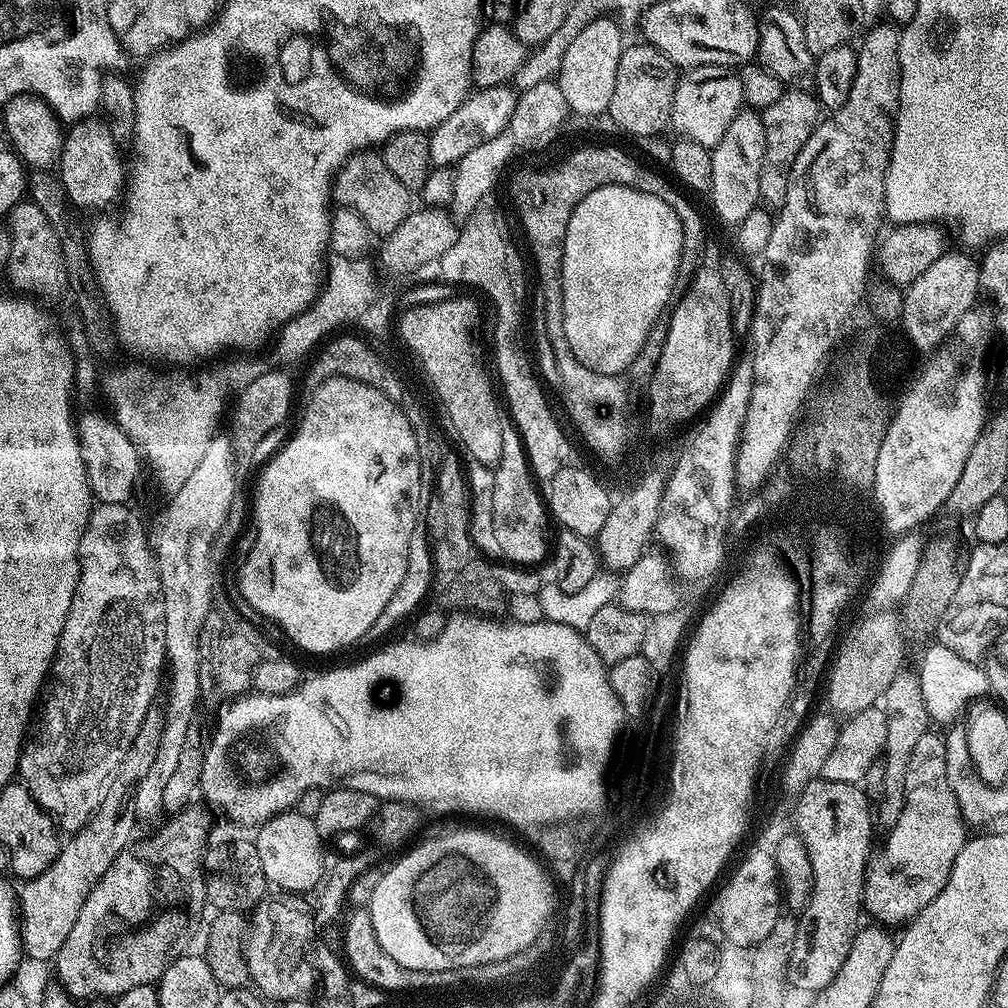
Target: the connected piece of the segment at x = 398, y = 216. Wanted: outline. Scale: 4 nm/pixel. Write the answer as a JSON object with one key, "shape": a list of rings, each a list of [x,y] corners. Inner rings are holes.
{"shape":[[[365,150],[354,152],[348,160],[336,172],[332,181],[331,199],[339,207],[354,210],[362,222],[377,237],[387,238],[413,211],[413,193],[409,192],[398,178],[394,178],[394,173],[387,168],[383,155],[376,150]]]}

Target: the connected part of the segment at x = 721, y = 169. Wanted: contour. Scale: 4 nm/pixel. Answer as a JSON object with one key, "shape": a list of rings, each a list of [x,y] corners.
{"shape":[[[742,110],[730,124],[722,142],[711,149],[714,178],[712,179],[712,208],[720,220],[725,220],[731,226],[739,226],[746,214],[750,214],[761,203],[760,175],[764,165],[766,150],[766,134],[764,121],[749,110]]]}

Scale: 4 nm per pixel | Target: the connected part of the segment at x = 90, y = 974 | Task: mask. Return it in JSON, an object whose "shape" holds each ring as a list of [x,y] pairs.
{"shape":[[[106,870],[106,874],[102,874],[96,888],[90,890],[86,902],[82,902],[82,910],[78,910],[78,922],[74,922],[70,934],[66,934],[66,942],[62,942],[58,954],[54,957],[55,979],[58,981],[59,987],[63,988],[76,1002],[96,1000],[99,996],[115,998],[126,994],[126,990],[130,990],[134,986],[155,985],[162,973],[177,958],[185,955],[184,951],[180,949],[180,934],[176,932],[180,928],[172,928],[172,924],[180,924],[180,918],[176,918],[176,916],[162,918],[162,922],[152,926],[146,934],[130,936],[128,940],[124,938],[124,934],[118,934],[118,922],[114,922],[116,918],[112,914],[114,904],[108,904],[108,902],[112,902],[112,896],[118,896],[118,880],[126,880],[126,878],[110,876],[110,870]]]}

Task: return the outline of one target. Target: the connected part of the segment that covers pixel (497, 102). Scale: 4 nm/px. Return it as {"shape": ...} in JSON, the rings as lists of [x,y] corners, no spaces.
{"shape":[[[511,87],[481,88],[473,91],[467,100],[462,101],[458,110],[446,118],[437,128],[431,129],[428,141],[430,154],[428,159],[431,167],[448,168],[460,163],[474,146],[482,146],[482,142],[490,142],[490,138],[505,135],[507,126],[512,120],[517,93]]]}

